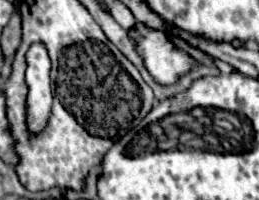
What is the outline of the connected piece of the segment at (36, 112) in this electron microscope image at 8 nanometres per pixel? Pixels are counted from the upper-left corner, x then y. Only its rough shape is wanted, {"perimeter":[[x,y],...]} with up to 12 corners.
{"perimeter":[[45,46],[27,50],[27,130],[47,126],[53,92]]}

